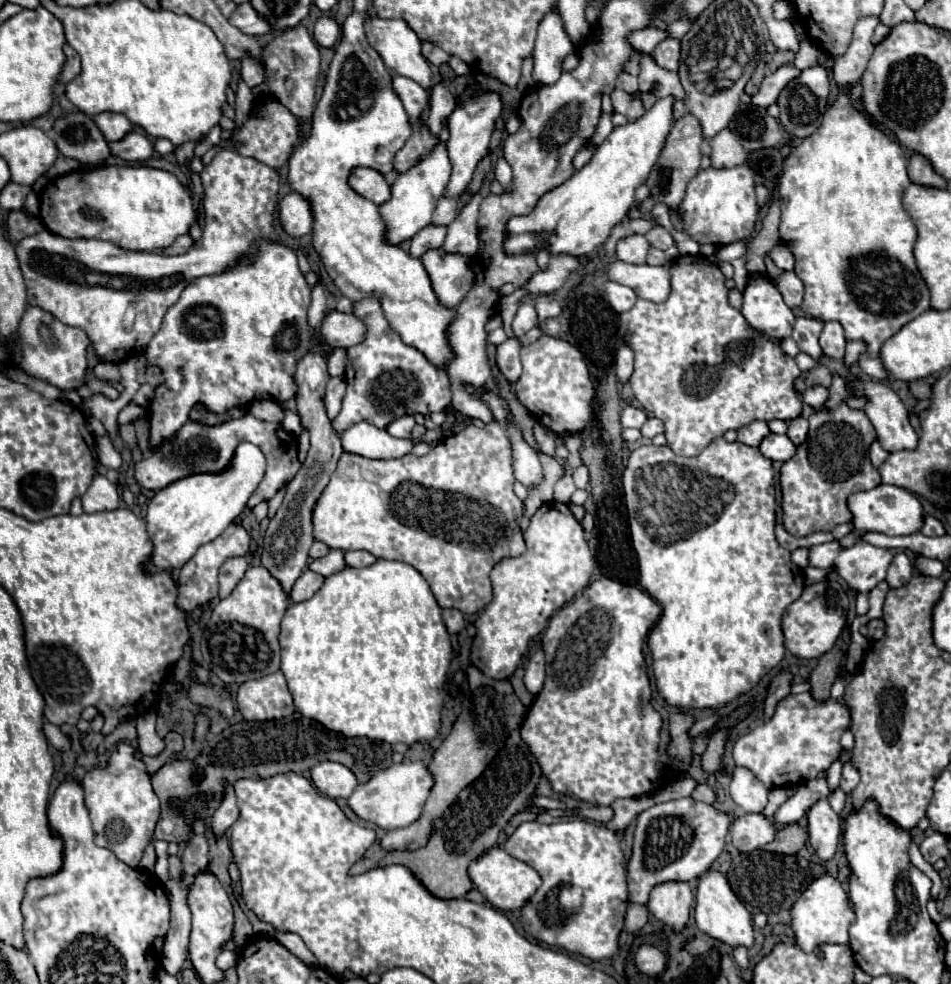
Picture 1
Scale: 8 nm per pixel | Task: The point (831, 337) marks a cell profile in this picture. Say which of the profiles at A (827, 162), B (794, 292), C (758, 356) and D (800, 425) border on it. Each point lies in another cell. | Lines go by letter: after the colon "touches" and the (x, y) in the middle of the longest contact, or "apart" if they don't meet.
A: touches (841, 326)
B: apart
C: apart
D: apart

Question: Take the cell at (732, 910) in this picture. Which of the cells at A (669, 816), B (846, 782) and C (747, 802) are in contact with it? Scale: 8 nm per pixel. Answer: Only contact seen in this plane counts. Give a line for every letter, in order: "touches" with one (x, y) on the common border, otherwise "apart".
A: touches (701, 874)
B: apart
C: apart

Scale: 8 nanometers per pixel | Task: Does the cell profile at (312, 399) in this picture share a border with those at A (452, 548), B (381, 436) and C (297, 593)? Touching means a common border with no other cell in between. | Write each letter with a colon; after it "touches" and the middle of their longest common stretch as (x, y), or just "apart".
A: touches (319, 497)
B: touches (341, 443)
C: touches (297, 579)

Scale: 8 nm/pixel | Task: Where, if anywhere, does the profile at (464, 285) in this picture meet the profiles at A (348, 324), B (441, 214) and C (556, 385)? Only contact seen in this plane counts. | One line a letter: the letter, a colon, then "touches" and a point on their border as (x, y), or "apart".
A: apart
B: apart
C: apart

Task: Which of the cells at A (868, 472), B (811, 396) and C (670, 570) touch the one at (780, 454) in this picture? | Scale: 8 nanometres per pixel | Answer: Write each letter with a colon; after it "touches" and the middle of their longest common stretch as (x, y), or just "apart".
A: touches (791, 457)
B: apart
C: touches (763, 455)

